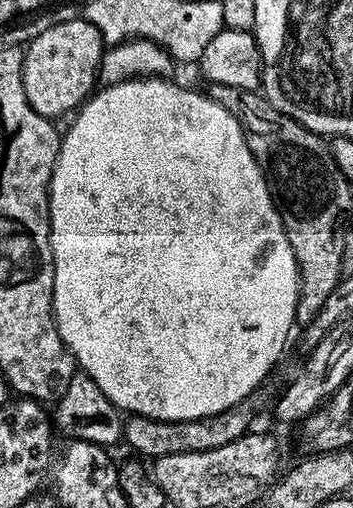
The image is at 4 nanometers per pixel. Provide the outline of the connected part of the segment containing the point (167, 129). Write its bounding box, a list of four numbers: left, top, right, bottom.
[50,76,298,422]

